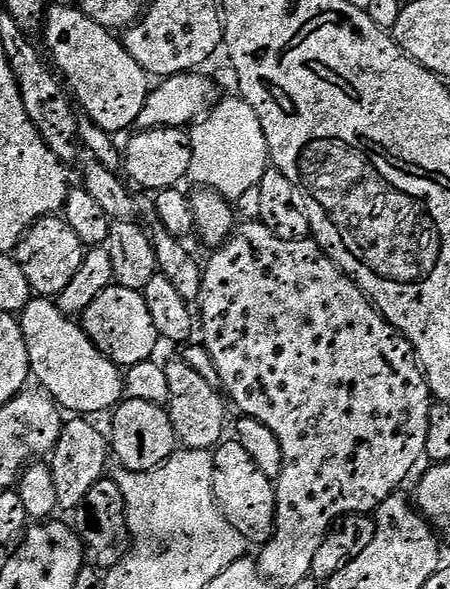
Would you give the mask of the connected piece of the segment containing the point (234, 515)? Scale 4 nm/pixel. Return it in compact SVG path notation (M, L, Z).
M236 438L221 443L214 455L214 494L220 503L222 514L230 522L230 526L234 526L234 530L238 530L238 534L242 534L253 545L267 544L276 531L276 489L273 481L262 474L254 458Z

